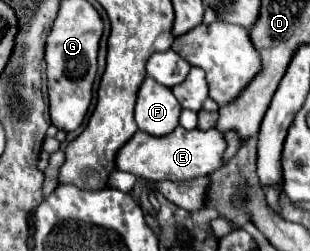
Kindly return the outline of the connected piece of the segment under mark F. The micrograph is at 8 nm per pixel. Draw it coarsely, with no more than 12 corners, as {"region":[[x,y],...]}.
{"region":[[145,78],[135,106],[139,130],[165,136],[181,106],[171,88]]}

